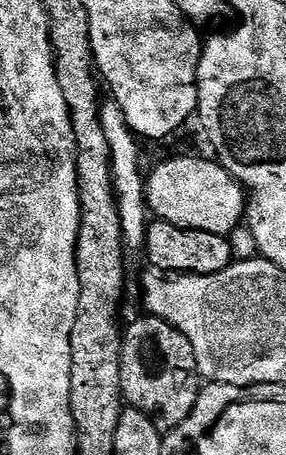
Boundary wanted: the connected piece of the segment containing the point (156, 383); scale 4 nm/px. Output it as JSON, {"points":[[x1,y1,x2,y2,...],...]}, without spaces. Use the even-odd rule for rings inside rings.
{"points":[[143,316,137,322,127,323,123,331,124,347,120,353,120,392,123,401,131,409,141,410,151,418,152,423,162,432,173,430,194,408,202,389,200,369,194,356,194,348,178,328,174,328,166,320]]}

